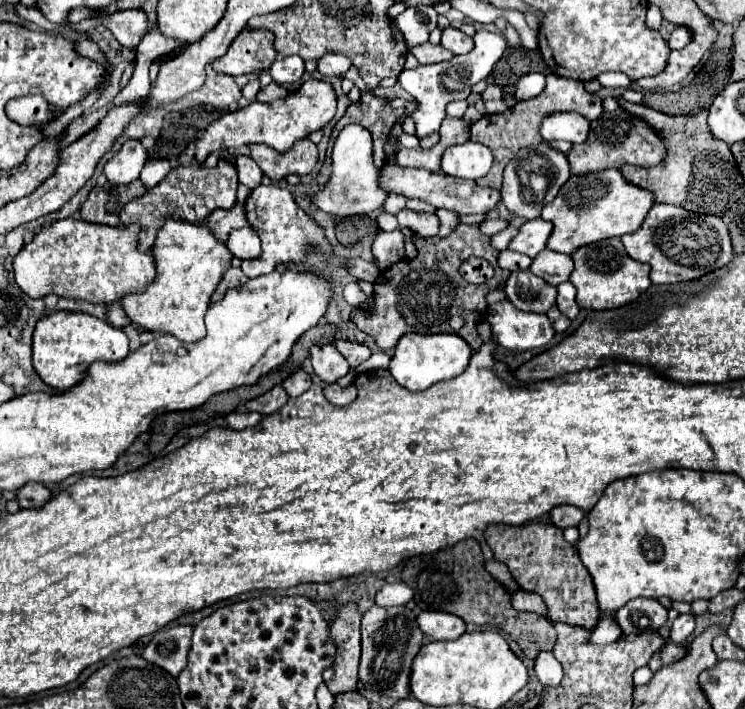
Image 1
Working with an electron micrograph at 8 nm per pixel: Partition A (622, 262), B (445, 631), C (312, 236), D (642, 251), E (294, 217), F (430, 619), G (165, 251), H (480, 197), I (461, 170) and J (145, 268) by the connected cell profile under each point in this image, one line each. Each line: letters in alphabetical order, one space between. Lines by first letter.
A
B F
C E
D
G
H
I
J

